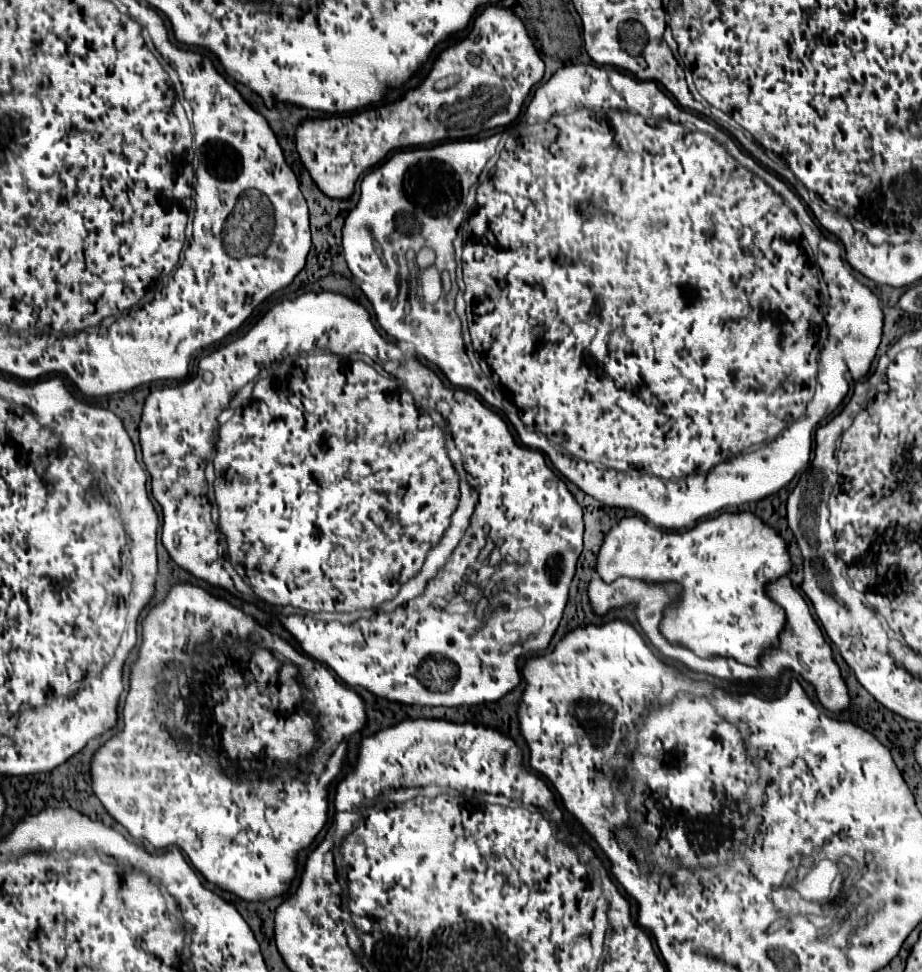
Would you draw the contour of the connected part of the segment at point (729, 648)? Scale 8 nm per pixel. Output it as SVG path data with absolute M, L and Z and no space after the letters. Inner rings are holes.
M719 514L715 518L707 518L683 532L663 532L657 526L647 524L639 516L623 518L605 538L605 544L597 556L597 572L605 582L613 582L621 576L641 578L647 582L661 582L671 578L683 586L683 602L675 608L667 608L661 632L667 640L689 646L699 656L731 656L741 664L757 666L761 650L777 642L777 634L785 626L785 612L771 602L763 586L769 580L785 576L791 570L787 544L775 530L763 524L757 516L743 514Z

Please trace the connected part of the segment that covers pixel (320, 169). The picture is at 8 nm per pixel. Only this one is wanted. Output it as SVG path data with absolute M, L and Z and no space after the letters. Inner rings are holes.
M487 6L481 12L481 16L475 18L469 36L439 54L437 62L433 64L433 70L427 74L427 78L419 88L407 92L399 102L367 108L351 116L333 116L333 118L303 122L295 134L297 152L301 156L303 166L311 172L311 178L315 180L319 190L323 190L325 196L339 200L349 198L353 194L357 178L371 166L379 164L393 150L407 146L423 146L423 144L427 146L433 142L441 142L445 138L451 140L463 140L469 136L475 138L479 132L483 132L483 128L493 130L499 126L507 126L519 116L529 90L543 78L543 72L545 72L543 60L539 58L523 22L511 10ZM449 74L459 74L461 82L443 92L435 90L435 82Z

